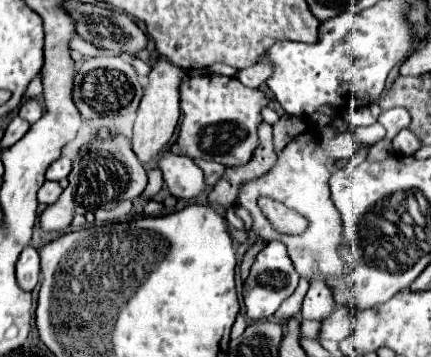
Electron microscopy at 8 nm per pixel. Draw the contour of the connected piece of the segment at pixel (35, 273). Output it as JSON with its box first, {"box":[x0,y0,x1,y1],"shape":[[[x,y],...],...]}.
{"box":[16,245,40,291],"shape":[[[32,245],[24,247],[24,251],[20,253],[20,259],[16,263],[16,277],[18,277],[18,285],[24,291],[32,291],[38,285],[40,257],[38,257],[38,251]]]}

